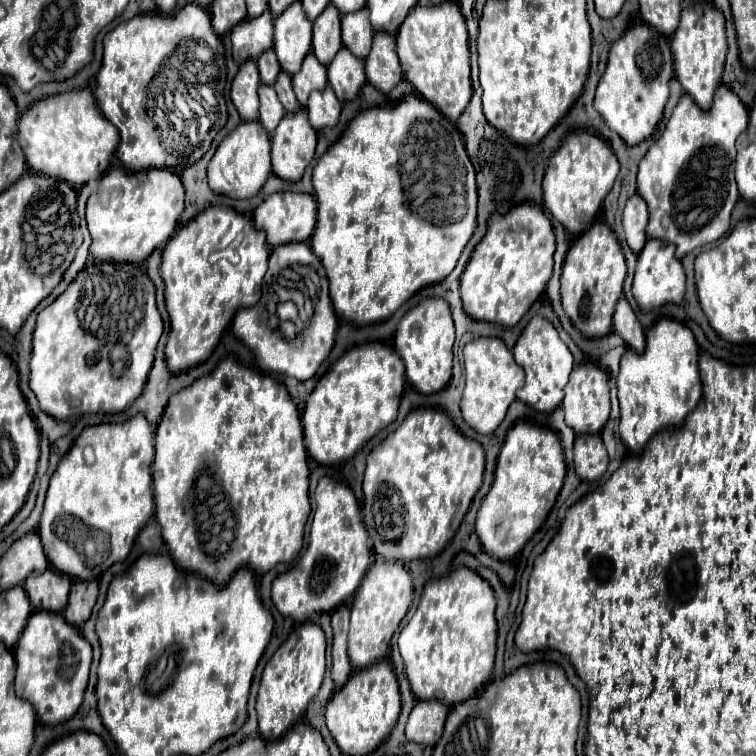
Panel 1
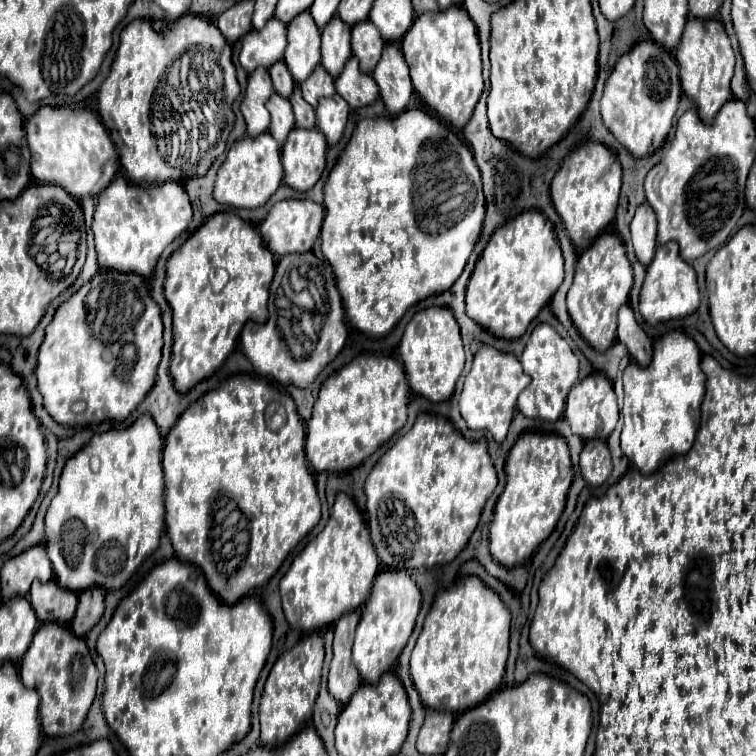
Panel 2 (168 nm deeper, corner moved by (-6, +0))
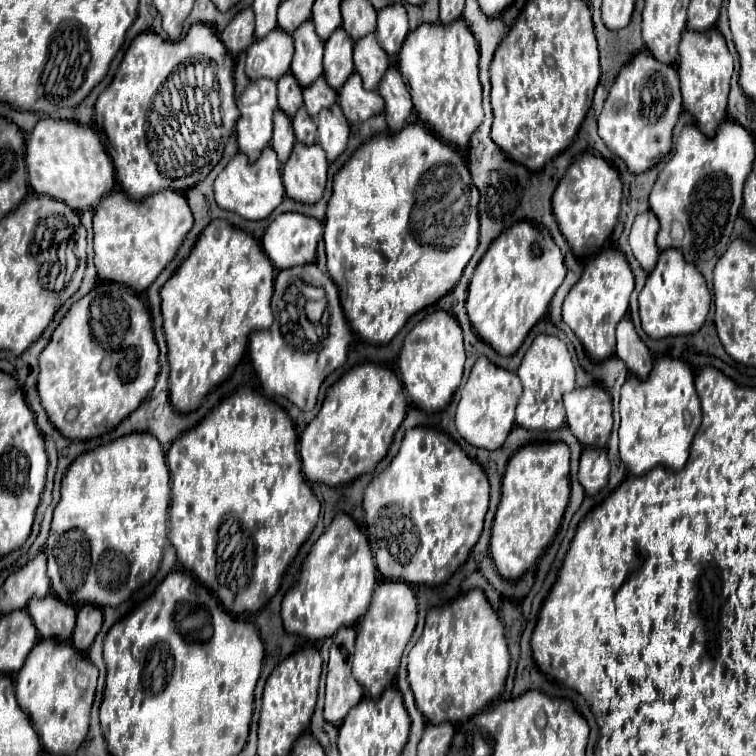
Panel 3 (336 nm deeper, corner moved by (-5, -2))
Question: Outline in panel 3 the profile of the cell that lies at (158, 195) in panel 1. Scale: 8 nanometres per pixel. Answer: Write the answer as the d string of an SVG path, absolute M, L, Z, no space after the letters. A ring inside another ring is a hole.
M164 189L142 201L132 201L122 191L110 193L100 199L94 211L94 265L98 277L102 281L124 283L136 293L146 293L174 259L186 233L192 229L192 223L192 211L182 193Z

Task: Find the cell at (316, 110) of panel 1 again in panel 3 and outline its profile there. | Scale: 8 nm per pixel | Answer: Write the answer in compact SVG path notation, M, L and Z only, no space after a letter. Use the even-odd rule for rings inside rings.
M338 103L330 109L320 111L320 115L318 115L318 143L326 151L330 163L338 155L344 153L348 135L350 135L350 127L348 127L348 121L346 121Z

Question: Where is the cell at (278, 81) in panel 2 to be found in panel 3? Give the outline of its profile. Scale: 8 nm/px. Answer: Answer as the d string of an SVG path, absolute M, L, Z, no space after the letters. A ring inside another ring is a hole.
M288 73L278 79L278 101L280 109L284 109L288 117L292 117L292 113L296 113L296 109L302 107L302 87L294 79L294 75Z

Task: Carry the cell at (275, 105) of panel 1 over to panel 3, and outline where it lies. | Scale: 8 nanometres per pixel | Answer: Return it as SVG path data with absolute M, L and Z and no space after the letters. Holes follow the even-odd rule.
M282 111L274 113L274 137L272 137L272 147L278 153L278 161L284 165L288 161L288 153L292 153L292 145L296 143L296 137L292 133L292 123L288 115Z

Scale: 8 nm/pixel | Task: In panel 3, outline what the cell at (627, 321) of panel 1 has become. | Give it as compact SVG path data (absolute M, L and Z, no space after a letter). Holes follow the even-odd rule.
M622 319L616 327L616 357L622 359L628 367L628 371L636 377L640 377L644 381L644 377L648 377L648 373L652 371L654 359L652 353L648 351L648 347L642 343L642 339L638 337L634 325L630 319Z

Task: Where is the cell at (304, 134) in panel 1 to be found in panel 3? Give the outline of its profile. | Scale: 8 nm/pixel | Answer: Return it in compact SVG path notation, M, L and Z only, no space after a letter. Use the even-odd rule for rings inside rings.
M296 143L290 159L282 167L286 197L314 205L322 199L328 181L328 161L320 145Z

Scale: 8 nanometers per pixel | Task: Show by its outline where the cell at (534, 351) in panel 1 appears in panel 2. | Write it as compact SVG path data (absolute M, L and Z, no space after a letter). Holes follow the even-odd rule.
M539 323L525 345L525 351L521 355L521 365L525 373L531 377L531 383L519 395L517 409L527 417L557 421L563 413L567 393L577 383L579 377L579 359L571 351L569 343L549 323Z

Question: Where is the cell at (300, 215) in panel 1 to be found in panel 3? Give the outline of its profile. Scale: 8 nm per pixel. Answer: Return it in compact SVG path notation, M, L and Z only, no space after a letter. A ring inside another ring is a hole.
M282 213L266 229L262 247L276 269L316 261L316 245L322 237L322 223L300 213Z

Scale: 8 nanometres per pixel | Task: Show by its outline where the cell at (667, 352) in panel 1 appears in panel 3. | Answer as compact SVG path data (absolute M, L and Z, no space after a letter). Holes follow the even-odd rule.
M658 357L646 381L630 375L620 393L620 459L632 475L644 475L654 467L682 469L694 433L702 421L694 373L688 363Z

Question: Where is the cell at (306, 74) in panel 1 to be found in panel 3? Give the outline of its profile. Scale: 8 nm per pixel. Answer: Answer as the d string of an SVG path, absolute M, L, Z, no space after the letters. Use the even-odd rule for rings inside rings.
M318 77L310 87L304 89L304 107L312 117L318 115L320 109L328 109L328 105L336 103L336 91L326 83L324 77Z

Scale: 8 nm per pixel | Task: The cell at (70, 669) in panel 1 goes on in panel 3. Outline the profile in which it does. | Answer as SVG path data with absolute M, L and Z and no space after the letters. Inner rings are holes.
M40 639L28 661L16 675L16 699L28 717L44 745L52 755L74 753L84 741L90 725L90 709L96 691L98 669L82 657L70 643L58 643L54 639Z

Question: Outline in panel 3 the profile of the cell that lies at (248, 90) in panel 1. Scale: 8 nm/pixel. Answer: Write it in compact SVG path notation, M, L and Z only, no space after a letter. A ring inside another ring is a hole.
M256 79L236 101L240 117L236 119L236 143L238 151L256 161L262 149L270 145L272 139L272 117L278 109L276 81Z

